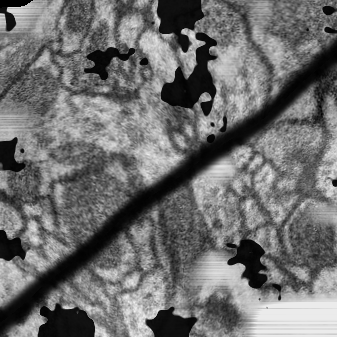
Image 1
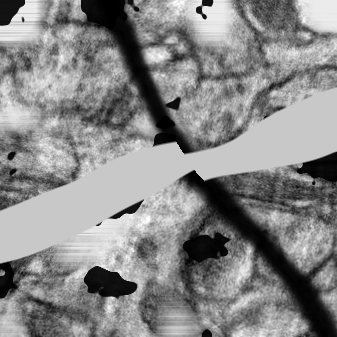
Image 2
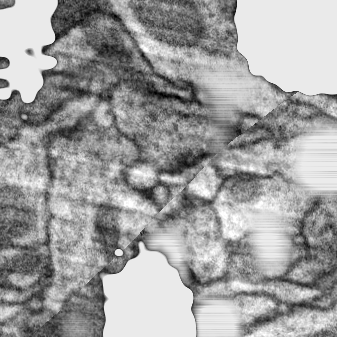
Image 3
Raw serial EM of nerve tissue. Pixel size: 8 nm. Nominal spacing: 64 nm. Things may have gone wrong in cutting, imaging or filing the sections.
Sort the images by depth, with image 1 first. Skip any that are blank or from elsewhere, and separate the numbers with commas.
1, 2, 3

